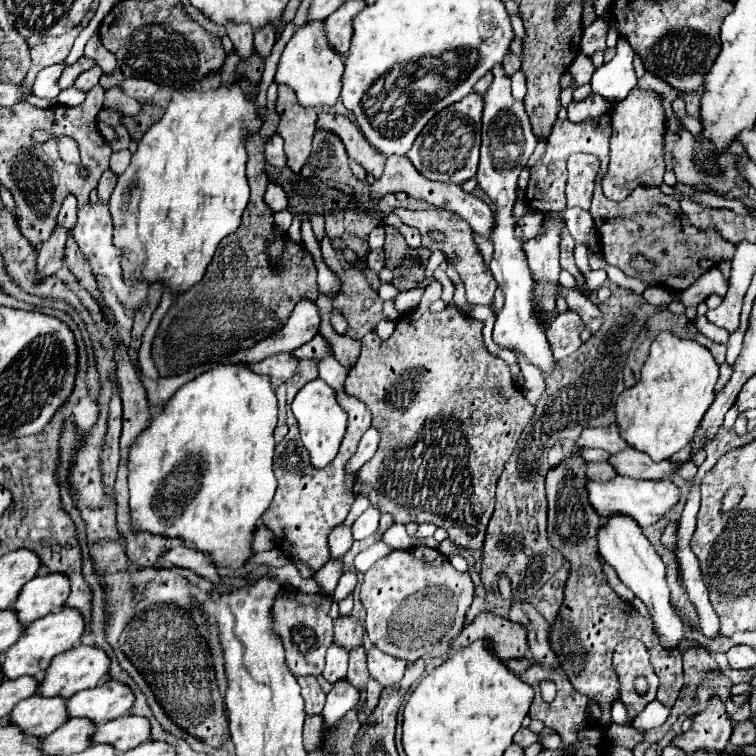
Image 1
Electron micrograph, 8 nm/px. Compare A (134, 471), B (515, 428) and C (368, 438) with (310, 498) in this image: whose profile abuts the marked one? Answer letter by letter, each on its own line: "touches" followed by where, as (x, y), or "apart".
A: touches (276, 481)
B: touches (364, 403)
C: touches (354, 453)

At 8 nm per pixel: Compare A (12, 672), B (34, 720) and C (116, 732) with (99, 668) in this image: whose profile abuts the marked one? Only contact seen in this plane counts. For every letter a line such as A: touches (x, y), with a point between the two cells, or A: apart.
A: touches (54, 656)
B: touches (50, 697)
C: apart

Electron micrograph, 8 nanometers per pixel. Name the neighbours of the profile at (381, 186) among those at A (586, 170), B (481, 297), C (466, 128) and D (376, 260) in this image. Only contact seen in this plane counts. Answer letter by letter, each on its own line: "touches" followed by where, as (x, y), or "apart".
A: apart
B: touches (460, 217)
C: touches (427, 177)
D: apart

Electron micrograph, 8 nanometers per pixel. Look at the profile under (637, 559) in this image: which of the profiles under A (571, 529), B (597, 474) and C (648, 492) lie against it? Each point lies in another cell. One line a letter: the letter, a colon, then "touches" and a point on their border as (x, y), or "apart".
A: touches (658, 637)
B: apart
C: touches (626, 515)

